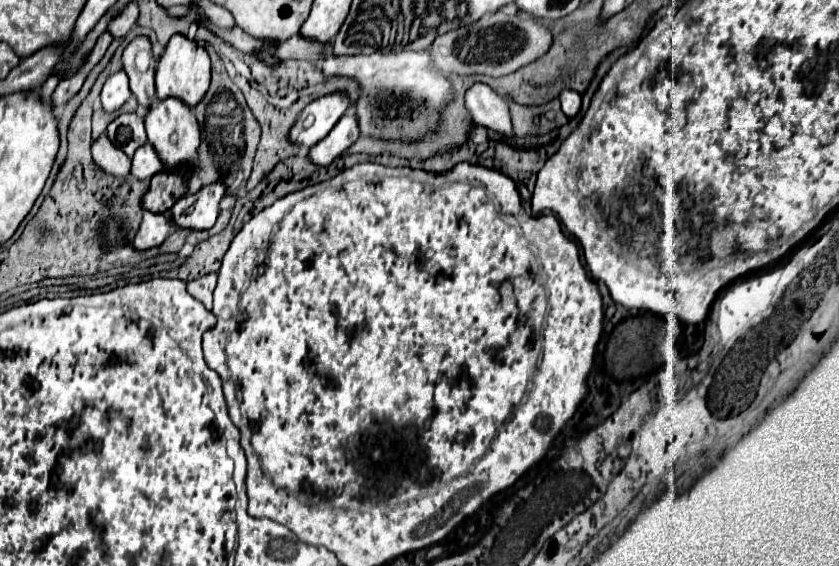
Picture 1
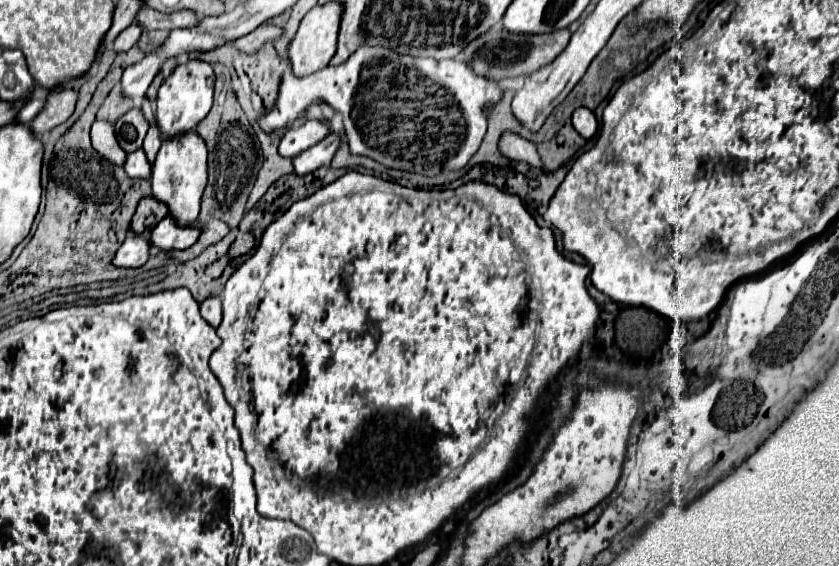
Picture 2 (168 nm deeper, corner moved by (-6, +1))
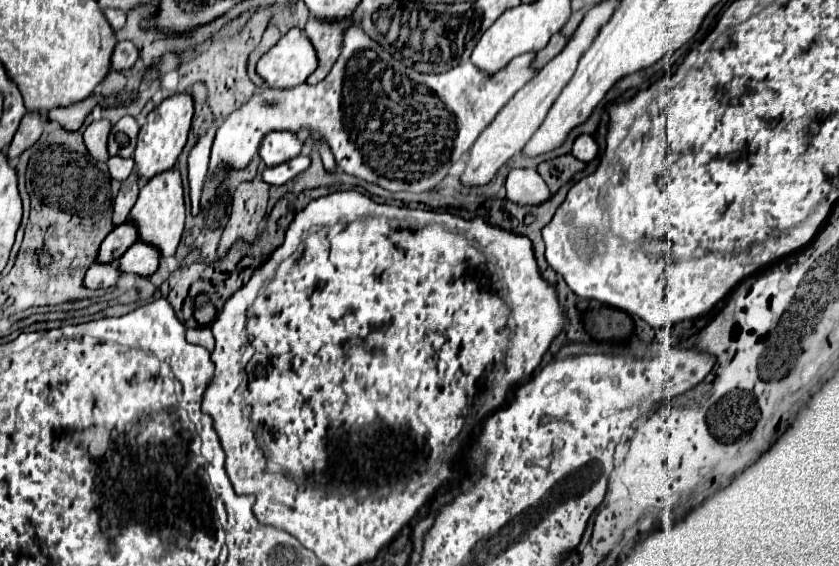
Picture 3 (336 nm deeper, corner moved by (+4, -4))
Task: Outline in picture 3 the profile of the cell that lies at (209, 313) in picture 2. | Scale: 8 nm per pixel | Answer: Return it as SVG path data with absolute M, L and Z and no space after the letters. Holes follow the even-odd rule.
M196 327L196 329L188 329L186 331L186 341L194 343L194 345L202 345L204 349L208 349L212 353L214 349L214 337L210 327Z

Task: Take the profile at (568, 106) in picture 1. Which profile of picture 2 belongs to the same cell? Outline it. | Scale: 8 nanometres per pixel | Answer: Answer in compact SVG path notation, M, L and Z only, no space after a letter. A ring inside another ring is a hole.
M580 106L574 110L572 114L572 126L584 136L584 138L592 138L596 134L596 128L598 128L598 122L596 122L596 116L592 110Z

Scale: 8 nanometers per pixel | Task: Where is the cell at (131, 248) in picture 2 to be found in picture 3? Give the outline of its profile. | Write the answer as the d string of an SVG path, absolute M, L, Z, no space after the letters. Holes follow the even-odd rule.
M108 263L108 265L92 265L86 271L84 277L84 285L88 289L108 289L110 285L116 283L116 279L120 277L120 271L116 267L116 263Z

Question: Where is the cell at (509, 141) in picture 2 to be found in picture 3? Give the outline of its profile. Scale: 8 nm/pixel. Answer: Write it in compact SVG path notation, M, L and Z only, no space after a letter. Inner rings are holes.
M514 169L506 179L506 199L516 205L542 205L550 199L544 179L534 169Z

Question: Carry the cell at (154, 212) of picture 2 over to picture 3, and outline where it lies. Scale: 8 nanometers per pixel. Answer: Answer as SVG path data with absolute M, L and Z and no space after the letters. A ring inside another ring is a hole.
M132 223L118 225L100 245L96 263L112 263L118 261L134 243L138 241L138 233L134 233Z

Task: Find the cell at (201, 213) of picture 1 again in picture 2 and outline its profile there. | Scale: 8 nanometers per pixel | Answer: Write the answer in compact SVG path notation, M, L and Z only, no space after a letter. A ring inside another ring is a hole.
M166 216L152 230L150 242L160 250L174 250L174 248L182 250L194 244L200 238L200 234L202 234L202 228L198 228L196 224L192 224L192 228L176 228L176 224L172 224L172 216Z

